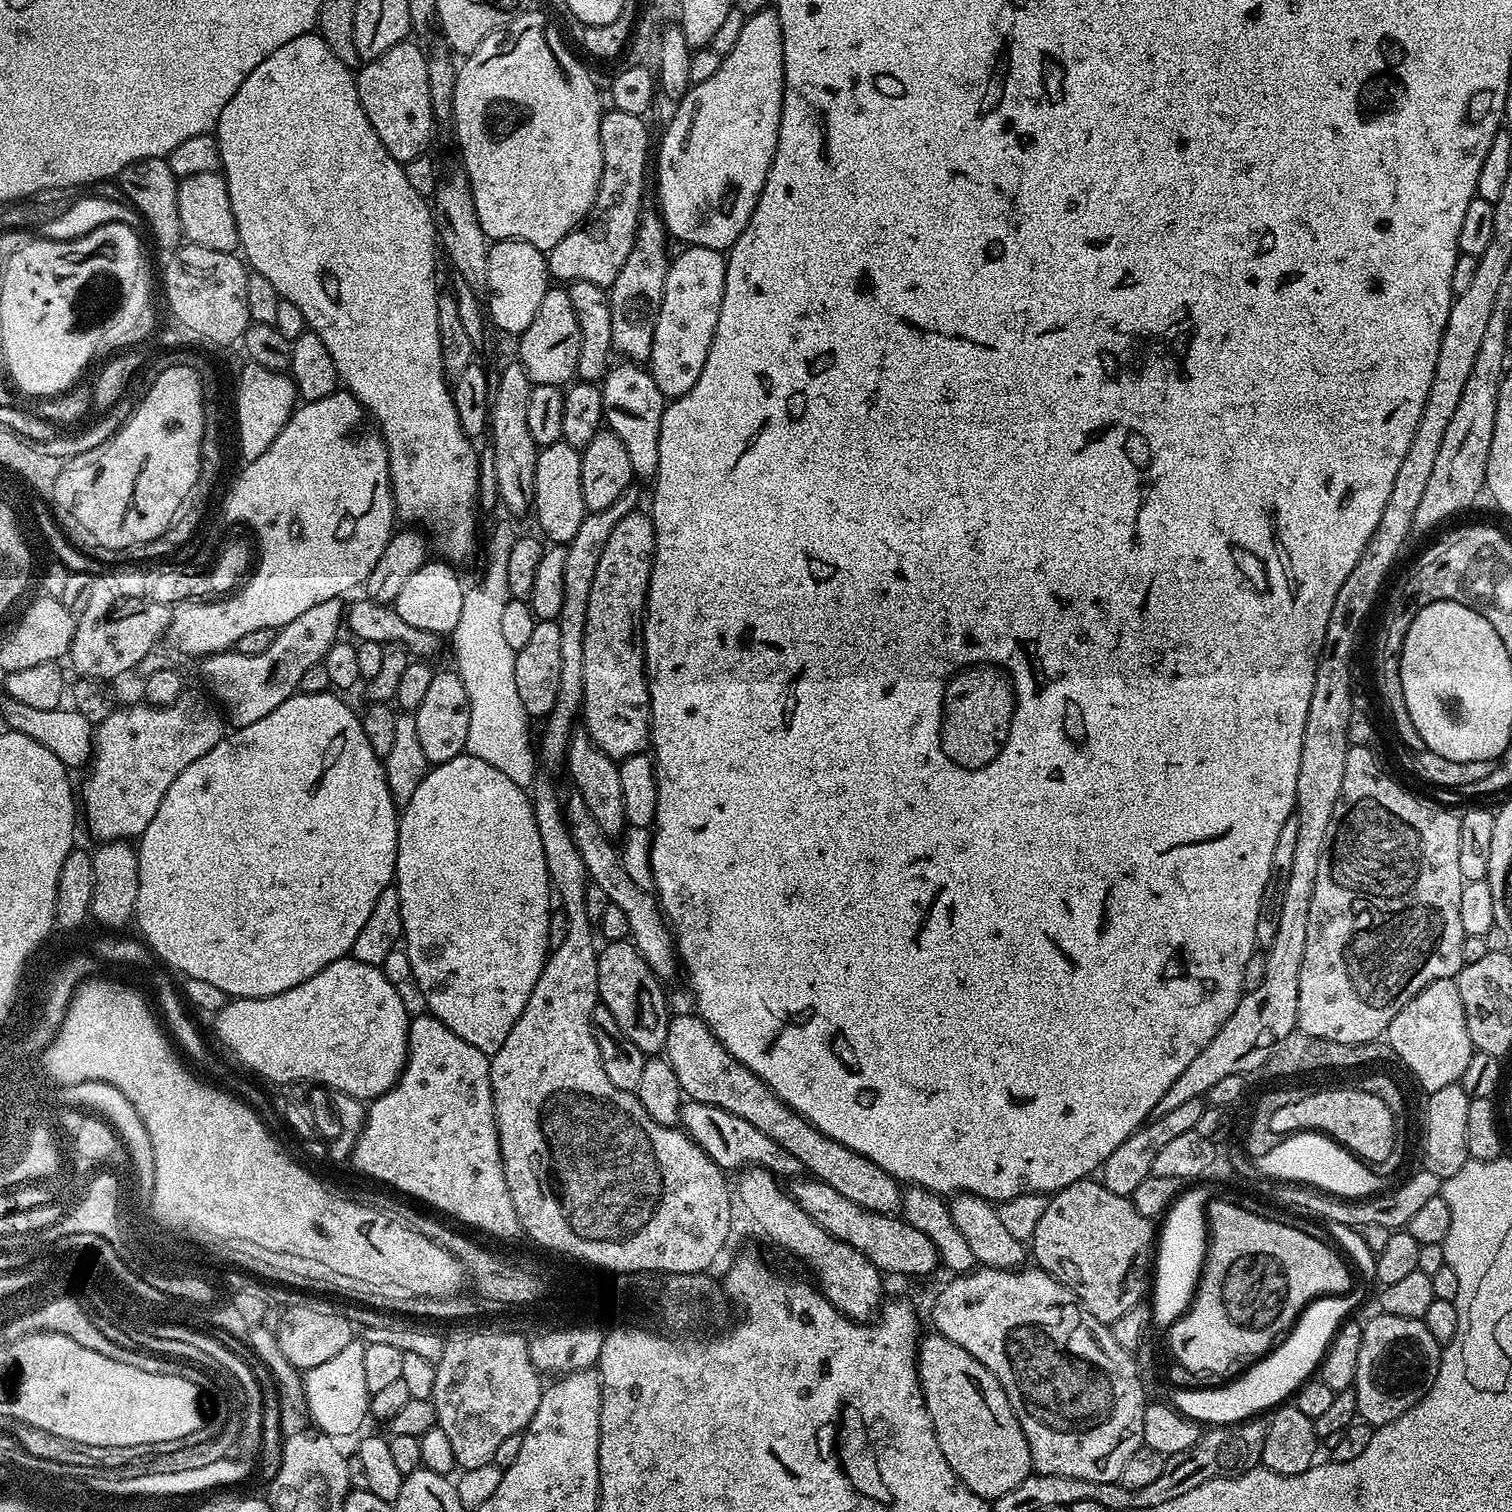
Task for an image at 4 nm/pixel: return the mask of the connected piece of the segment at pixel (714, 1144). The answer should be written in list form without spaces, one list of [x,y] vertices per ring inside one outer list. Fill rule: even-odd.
[[[685,1101],[681,1105],[681,1127],[716,1165],[725,1171],[741,1169],[743,1166],[761,1167],[773,1175],[796,1178],[803,1173],[803,1166],[786,1148],[729,1111],[706,1103]]]

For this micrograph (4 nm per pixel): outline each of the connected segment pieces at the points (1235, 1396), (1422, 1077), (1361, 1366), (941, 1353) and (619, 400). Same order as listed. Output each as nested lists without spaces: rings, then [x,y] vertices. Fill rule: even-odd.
[[[1341,1295],[1322,1296],[1313,1300],[1300,1313],[1287,1335],[1267,1355],[1245,1368],[1239,1376],[1219,1386],[1181,1388],[1173,1391],[1171,1403],[1181,1414],[1204,1426],[1234,1424],[1237,1420],[1246,1420],[1283,1405],[1287,1401],[1284,1399],[1287,1396],[1289,1399],[1296,1389],[1317,1371],[1320,1359],[1328,1349],[1328,1343],[1332,1341],[1340,1325],[1353,1315],[1348,1304],[1352,1304],[1352,1300],[1343,1300]]]
[[[1455,979],[1430,982],[1430,986],[1410,998],[1390,1022],[1386,1043],[1391,1055],[1396,1055],[1416,1075],[1425,1093],[1457,1083],[1474,1049],[1466,1030],[1466,1014],[1462,1010],[1462,998],[1458,998]]]
[[[1375,1314],[1368,1321],[1363,1321],[1362,1350],[1358,1350],[1358,1370],[1356,1371],[1356,1411],[1363,1423],[1379,1426],[1394,1424],[1396,1419],[1406,1414],[1410,1406],[1414,1406],[1430,1390],[1434,1378],[1438,1378],[1442,1346],[1426,1330],[1423,1320],[1410,1318],[1394,1318],[1383,1314]]]
[[[925,1335],[918,1345],[916,1369],[920,1372],[922,1394],[930,1422],[934,1422],[938,1446],[942,1446],[942,1458],[950,1462],[950,1470],[974,1494],[994,1501],[1032,1474],[1025,1432],[994,1374],[974,1354],[966,1354],[958,1342],[931,1335]]]
[[[636,362],[613,363],[602,381],[602,399],[607,427],[616,432],[618,438],[622,438],[626,454],[630,454],[633,477],[655,477],[658,466],[658,438],[662,430],[666,397],[658,390],[651,371]]]

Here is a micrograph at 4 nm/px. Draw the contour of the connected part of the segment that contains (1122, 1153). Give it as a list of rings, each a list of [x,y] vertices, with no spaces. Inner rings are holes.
[[[1190,1098],[1190,1102],[1182,1102],[1182,1106],[1170,1110],[1170,1114],[1162,1114],[1149,1119],[1143,1126],[1133,1130],[1130,1138],[1126,1138],[1126,1142],[1122,1142],[1122,1146],[1115,1148],[1111,1152],[1110,1158],[1106,1158],[1106,1162],[1098,1169],[1100,1183],[1106,1186],[1106,1190],[1110,1190],[1110,1194],[1131,1198],[1134,1190],[1138,1190],[1138,1185],[1146,1182],[1146,1178],[1152,1175],[1154,1158],[1157,1156],[1158,1150],[1162,1150],[1162,1146],[1166,1146],[1166,1142],[1178,1138],[1178,1134],[1193,1131],[1198,1126],[1198,1118],[1202,1118],[1205,1107],[1203,1099]]]

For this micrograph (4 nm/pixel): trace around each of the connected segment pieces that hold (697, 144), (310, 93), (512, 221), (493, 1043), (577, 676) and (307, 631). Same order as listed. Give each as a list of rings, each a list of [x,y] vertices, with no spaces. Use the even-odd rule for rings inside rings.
[[[769,6],[745,19],[742,26],[742,38],[738,38],[738,46],[734,46],[730,54],[723,56],[718,71],[711,78],[706,78],[706,82],[692,84],[688,93],[678,101],[675,108],[676,113],[673,114],[672,121],[665,126],[664,137],[661,140],[659,137],[658,147],[654,152],[654,180],[656,176],[656,196],[660,199],[660,205],[658,205],[660,217],[664,220],[664,226],[673,241],[681,240],[681,245],[684,246],[713,248],[724,252],[732,247],[734,241],[742,234],[742,230],[746,230],[754,214],[780,137],[780,115],[784,112],[784,47],[782,46],[782,26],[775,7]]]
[[[319,34],[299,36],[294,38],[294,42],[286,42],[286,46],[278,46],[278,50],[270,54],[270,58],[250,70],[246,82],[238,86],[238,94],[234,94],[230,102],[226,102],[226,110],[222,110],[214,129],[214,139],[220,150],[220,168],[230,190],[230,206],[234,210],[240,248],[247,267],[262,274],[262,278],[270,278],[280,297],[294,302],[294,306],[302,310],[305,325],[314,334],[318,334],[322,342],[326,342],[326,350],[330,350],[330,358],[334,358],[334,366],[338,370],[343,387],[355,396],[365,413],[374,421],[380,435],[384,437],[384,445],[388,451],[392,500],[396,503],[397,517],[401,521],[409,520],[412,523],[409,525],[423,529],[434,541],[435,551],[437,548],[444,555],[441,557],[445,561],[457,562],[456,560],[466,559],[476,548],[476,491],[480,488],[480,464],[476,461],[475,450],[472,449],[473,441],[464,433],[458,422],[458,410],[454,410],[450,380],[442,362],[436,289],[438,224],[429,201],[420,196],[418,190],[414,190],[414,186],[410,186],[410,181],[406,179],[404,164],[388,153],[386,146],[382,146],[382,138],[378,138],[374,126],[370,126],[370,118],[366,118],[366,110],[362,110],[360,105],[353,69],[342,63],[338,54],[334,54],[334,50],[326,46]]]
[[[537,10],[523,12],[514,22],[504,28],[499,28],[490,33],[474,50],[463,57],[456,74],[456,85],[452,95],[451,123],[456,123],[456,140],[460,143],[460,156],[464,159],[463,171],[472,187],[474,210],[478,214],[478,222],[482,226],[485,236],[489,241],[521,240],[530,242],[539,252],[545,254],[552,251],[566,234],[573,230],[591,213],[592,204],[596,201],[598,182],[602,178],[602,142],[600,141],[600,92],[592,81],[592,76],[580,65],[580,60],[564,45],[560,32]]]
[[[465,754],[458,758],[450,758],[450,762],[429,767],[422,782],[418,782],[418,790],[414,790],[414,798],[410,798],[410,802],[403,805],[398,816],[398,854],[394,886],[400,895],[404,923],[402,947],[410,958],[412,980],[420,987],[420,992],[428,1003],[427,1011],[431,1015],[437,1016],[450,1031],[458,1034],[458,1038],[470,1042],[470,1046],[478,1046],[478,1050],[489,1054],[499,1050],[502,1042],[506,1042],[506,1034],[514,1030],[514,1022],[518,1022],[522,1010],[526,1010],[526,1002],[530,1002],[530,990],[534,990],[534,982],[538,982],[548,960],[550,949],[547,930],[554,913],[554,889],[549,883],[546,855],[543,853],[539,828],[535,824],[532,800],[529,793],[524,793],[516,782],[513,777],[490,766],[490,762],[482,762],[482,758],[477,756]]]
[[[639,487],[627,488],[618,502],[606,506],[606,510],[588,512],[582,526],[578,526],[578,534],[566,545],[566,571],[564,593],[562,594],[562,610],[558,623],[562,630],[562,674],[559,675],[558,698],[554,710],[545,717],[546,724],[540,740],[540,756],[548,766],[560,765],[567,757],[568,744],[574,735],[574,722],[578,720],[584,703],[584,631],[586,630],[586,606],[590,602],[590,586],[594,586],[594,573],[598,571],[598,561],[602,558],[602,550],[606,550],[606,542],[610,542],[610,534],[614,534],[614,526],[626,518],[626,514],[637,511],[640,500]]]
[[[321,598],[318,606],[310,606],[306,614],[298,614],[294,622],[279,629],[272,648],[260,656],[229,650],[203,657],[199,661],[200,676],[205,686],[212,688],[211,699],[223,709],[231,723],[233,720],[236,728],[245,728],[250,726],[250,722],[258,722],[258,718],[266,718],[266,714],[278,710],[286,698],[296,695],[308,665],[323,661],[330,646],[338,639],[336,631],[342,628],[345,616],[343,603],[340,605],[336,600]],[[284,662],[288,666],[284,666]]]

